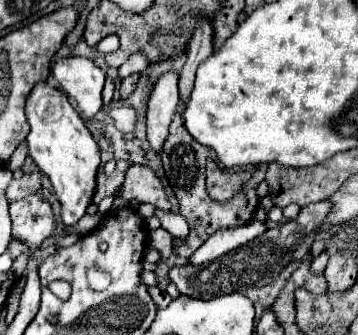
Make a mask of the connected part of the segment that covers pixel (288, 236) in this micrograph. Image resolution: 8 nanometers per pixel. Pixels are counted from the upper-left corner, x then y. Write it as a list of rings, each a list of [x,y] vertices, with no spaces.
[[[327,200],[305,206],[295,220],[289,220],[285,224],[281,222],[275,228],[265,230],[261,236],[249,240],[239,250],[227,252],[225,256],[221,256],[213,262],[199,264],[199,266],[193,266],[193,264],[175,266],[175,268],[171,268],[169,278],[177,286],[179,294],[185,294],[189,298],[211,300],[211,298],[217,298],[223,294],[241,292],[241,294],[247,294],[255,302],[257,308],[265,306],[267,296],[269,296],[269,302],[275,302],[275,294],[279,290],[283,290],[283,286],[287,284],[287,278],[291,276],[291,256],[295,250],[295,234],[305,236],[311,230],[315,230],[325,220],[329,208],[331,208],[331,204]]]

